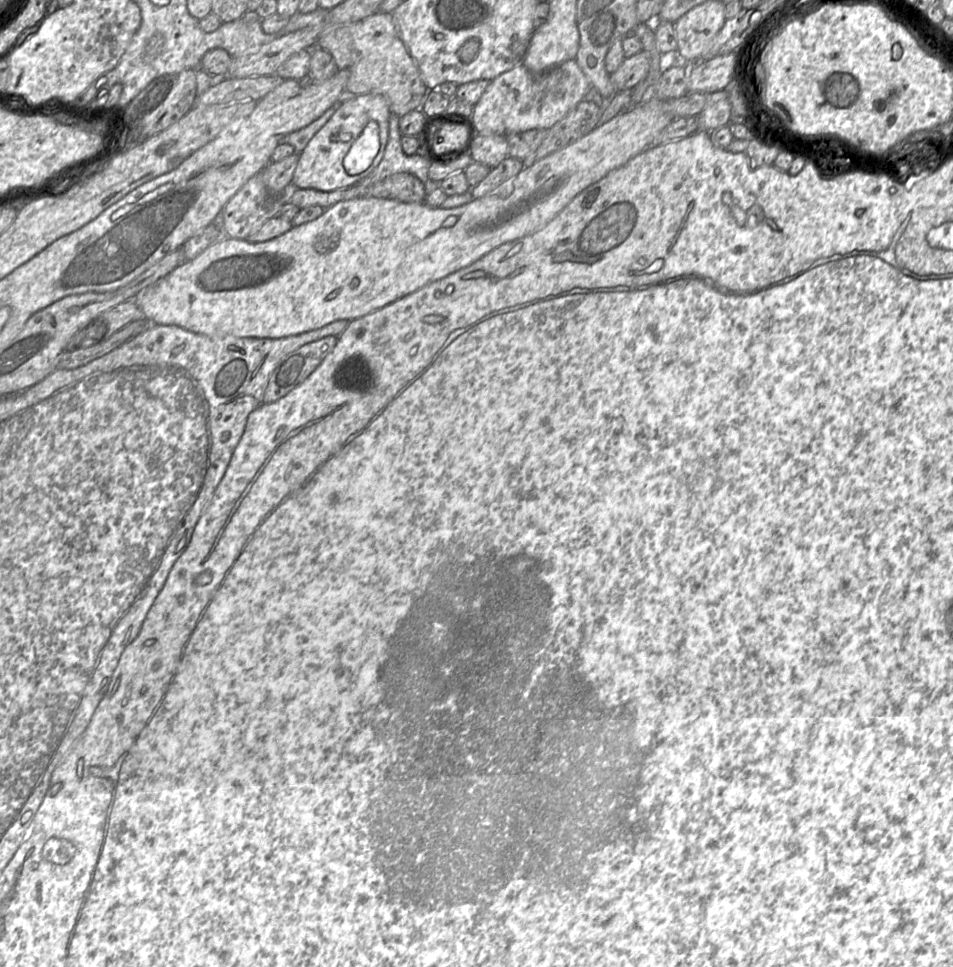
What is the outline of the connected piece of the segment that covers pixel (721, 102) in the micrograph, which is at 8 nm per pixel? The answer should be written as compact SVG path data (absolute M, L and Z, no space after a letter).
M723 89L707 94L703 110L697 115L699 131L711 132L730 123L731 104Z

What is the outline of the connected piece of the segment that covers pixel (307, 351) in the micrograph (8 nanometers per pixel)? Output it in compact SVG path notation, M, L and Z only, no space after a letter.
M327 336L288 354L272 373L263 402L273 403L304 382L333 351L338 337Z

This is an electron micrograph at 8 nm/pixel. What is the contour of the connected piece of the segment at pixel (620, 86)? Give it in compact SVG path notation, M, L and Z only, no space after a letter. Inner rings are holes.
M644 50L625 58L610 79L617 91L630 90L647 77L649 72L648 53Z

